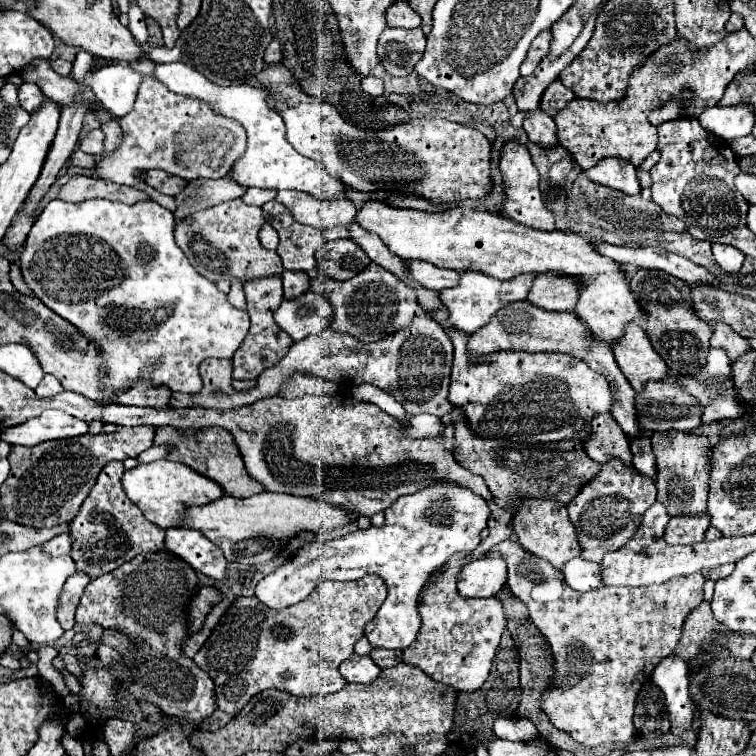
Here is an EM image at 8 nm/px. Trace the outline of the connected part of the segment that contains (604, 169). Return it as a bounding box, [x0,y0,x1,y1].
[585,157,641,195]

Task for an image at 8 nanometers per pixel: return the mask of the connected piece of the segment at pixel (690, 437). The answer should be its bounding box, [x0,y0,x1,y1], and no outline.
[651,431,713,515]

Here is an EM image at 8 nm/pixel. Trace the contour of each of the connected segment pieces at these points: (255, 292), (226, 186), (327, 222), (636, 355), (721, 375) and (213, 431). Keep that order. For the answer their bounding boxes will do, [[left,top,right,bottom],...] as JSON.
[[233,275,293,381],[175,179,247,219],[277,191,357,231],[613,323,669,393],[677,349,745,423],[153,427,265,497]]

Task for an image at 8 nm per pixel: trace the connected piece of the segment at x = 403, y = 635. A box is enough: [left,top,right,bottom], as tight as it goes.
[257,479,489,649]

